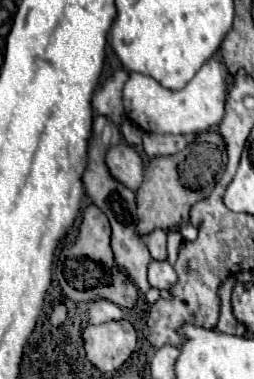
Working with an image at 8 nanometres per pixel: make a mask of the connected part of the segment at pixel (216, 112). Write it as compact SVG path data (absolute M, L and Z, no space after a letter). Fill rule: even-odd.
M209 59L197 75L181 89L169 91L153 77L141 73L129 73L129 79L123 87L123 107L127 117L137 123L143 131L149 133L201 133L221 123L225 115L225 95L227 95L227 81L225 81L225 65Z

